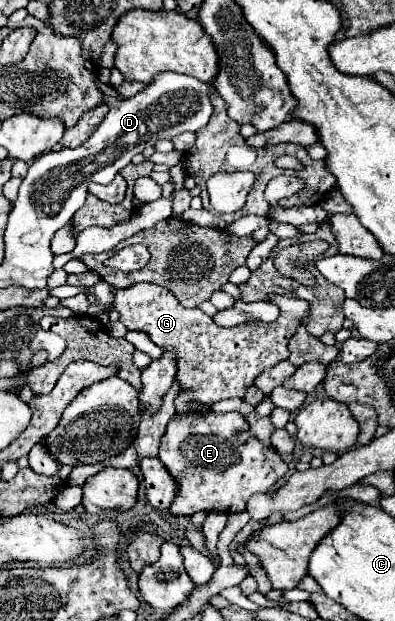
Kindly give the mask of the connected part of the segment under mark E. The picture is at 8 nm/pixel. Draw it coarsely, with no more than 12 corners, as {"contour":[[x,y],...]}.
{"contour":[[237,412],[173,416],[173,514],[243,512],[287,474]]}

